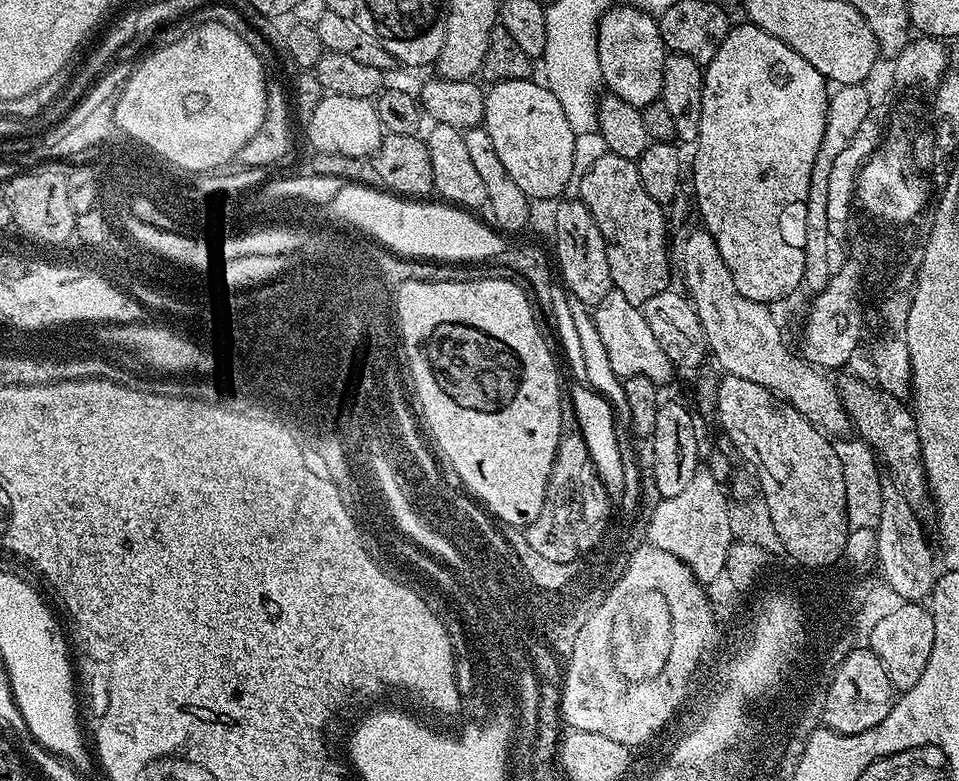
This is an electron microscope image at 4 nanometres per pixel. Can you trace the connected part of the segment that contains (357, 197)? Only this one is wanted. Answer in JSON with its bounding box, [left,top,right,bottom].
[328,183,505,264]

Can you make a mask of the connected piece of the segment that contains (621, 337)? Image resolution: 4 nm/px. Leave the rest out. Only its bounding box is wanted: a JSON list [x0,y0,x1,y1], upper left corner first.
[594,290,674,386]

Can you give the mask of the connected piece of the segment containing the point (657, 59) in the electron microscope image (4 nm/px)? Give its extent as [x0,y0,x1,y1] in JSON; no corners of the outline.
[596,2,665,109]

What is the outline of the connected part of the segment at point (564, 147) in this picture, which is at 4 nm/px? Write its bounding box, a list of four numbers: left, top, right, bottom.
[482,79,578,201]

